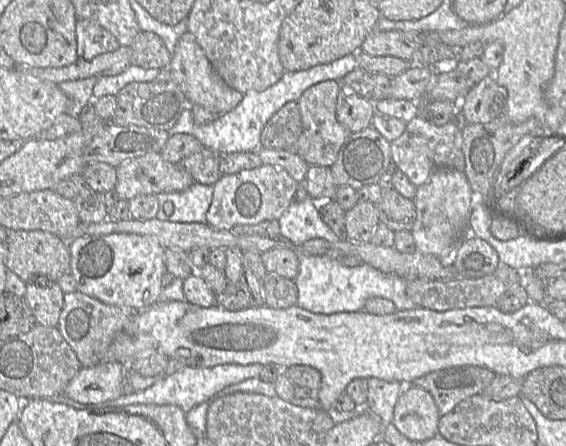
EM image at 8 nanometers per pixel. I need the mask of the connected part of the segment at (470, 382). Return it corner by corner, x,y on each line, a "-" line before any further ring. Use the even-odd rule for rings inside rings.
463,365
428,373
408,385
429,392
442,417
461,401
482,394
495,377
496,373
486,367

